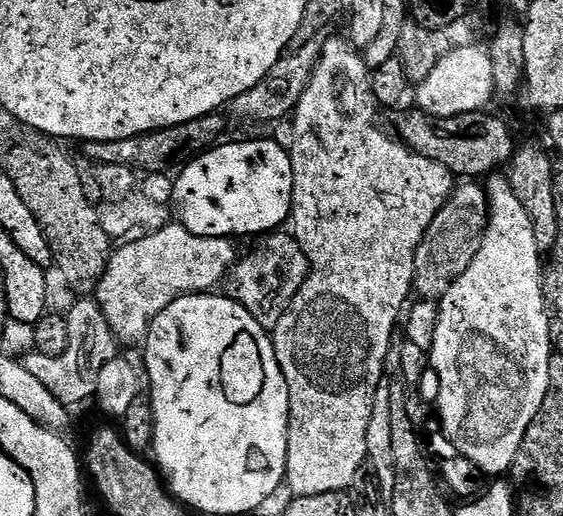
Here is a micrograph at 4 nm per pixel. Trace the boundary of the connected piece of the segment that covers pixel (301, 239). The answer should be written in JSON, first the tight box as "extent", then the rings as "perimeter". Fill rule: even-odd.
{"extent":[272,37,456,498],"perimeter":[[[345,37],[327,41],[322,47],[322,55],[318,58],[318,67],[312,72],[310,83],[298,100],[292,115],[295,140],[288,147],[292,160],[292,204],[289,221],[294,222],[292,233],[294,239],[304,248],[304,256],[310,261],[310,274],[304,280],[300,292],[294,297],[294,303],[284,312],[280,324],[272,331],[276,360],[284,372],[284,380],[288,384],[288,400],[290,401],[290,427],[288,428],[288,456],[286,457],[285,485],[290,486],[290,494],[296,498],[304,496],[320,496],[324,492],[346,492],[351,488],[354,477],[362,465],[367,465],[366,449],[368,448],[368,420],[372,416],[372,404],[376,396],[376,388],[384,381],[385,356],[388,355],[390,342],[407,305],[406,297],[411,297],[414,285],[414,257],[416,248],[424,240],[432,220],[436,220],[436,212],[450,199],[454,191],[456,179],[440,164],[412,152],[407,146],[400,145],[397,137],[385,134],[378,127],[380,107],[370,83],[371,70],[366,67],[366,59],[350,45]]]}

